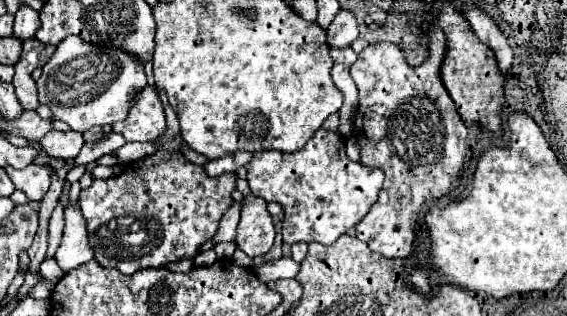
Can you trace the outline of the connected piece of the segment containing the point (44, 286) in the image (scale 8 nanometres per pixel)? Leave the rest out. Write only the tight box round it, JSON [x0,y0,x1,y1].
[29,280,55,298]

